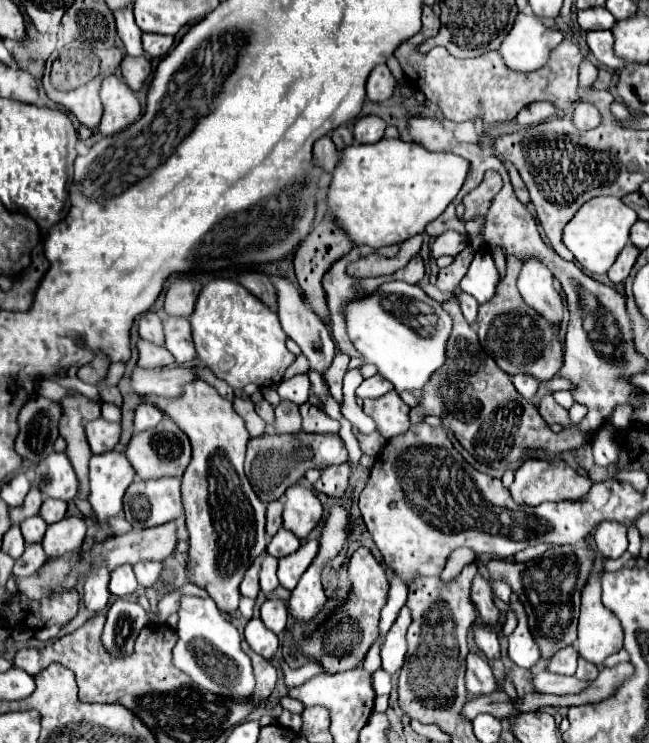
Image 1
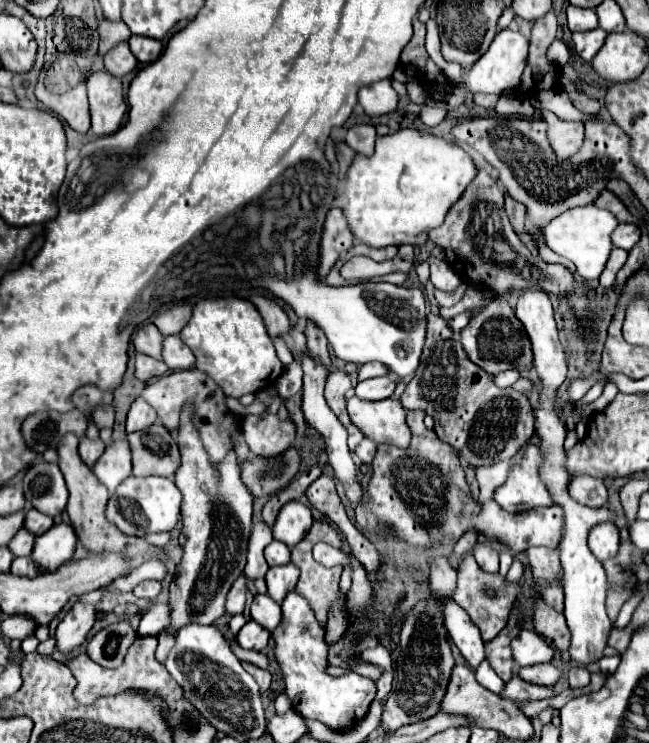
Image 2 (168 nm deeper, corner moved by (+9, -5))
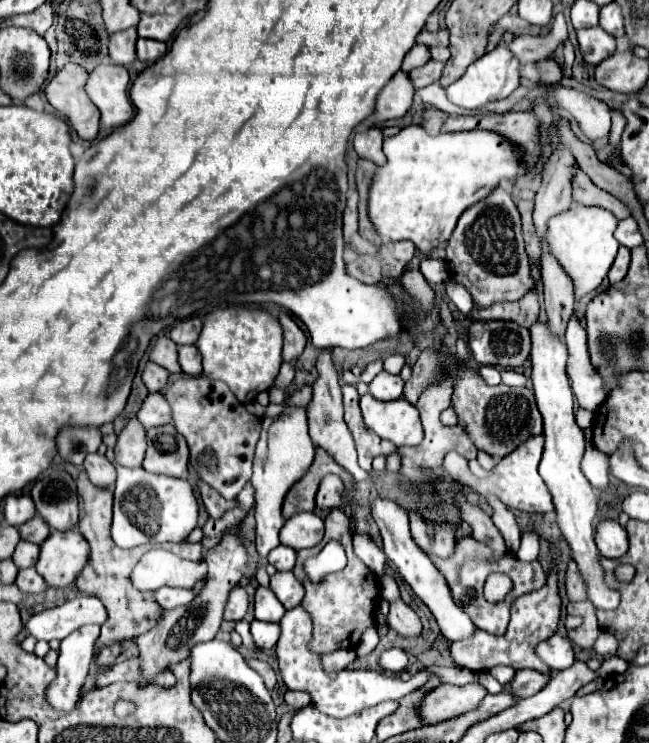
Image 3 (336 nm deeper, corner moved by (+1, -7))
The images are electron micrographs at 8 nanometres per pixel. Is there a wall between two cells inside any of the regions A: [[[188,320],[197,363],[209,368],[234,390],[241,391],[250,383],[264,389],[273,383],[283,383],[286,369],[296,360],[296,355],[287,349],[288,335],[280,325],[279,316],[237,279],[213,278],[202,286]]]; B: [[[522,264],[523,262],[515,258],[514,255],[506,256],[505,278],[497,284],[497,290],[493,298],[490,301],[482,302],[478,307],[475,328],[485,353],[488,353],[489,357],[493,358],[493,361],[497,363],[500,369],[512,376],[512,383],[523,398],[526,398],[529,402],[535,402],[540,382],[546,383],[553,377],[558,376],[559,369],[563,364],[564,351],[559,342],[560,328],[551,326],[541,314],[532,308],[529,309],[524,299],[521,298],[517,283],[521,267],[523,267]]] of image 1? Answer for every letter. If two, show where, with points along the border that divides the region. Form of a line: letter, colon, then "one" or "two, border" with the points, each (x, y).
A: one
B: two, border (512, 376), (519, 372), (524, 372), (534, 376), (539, 382)

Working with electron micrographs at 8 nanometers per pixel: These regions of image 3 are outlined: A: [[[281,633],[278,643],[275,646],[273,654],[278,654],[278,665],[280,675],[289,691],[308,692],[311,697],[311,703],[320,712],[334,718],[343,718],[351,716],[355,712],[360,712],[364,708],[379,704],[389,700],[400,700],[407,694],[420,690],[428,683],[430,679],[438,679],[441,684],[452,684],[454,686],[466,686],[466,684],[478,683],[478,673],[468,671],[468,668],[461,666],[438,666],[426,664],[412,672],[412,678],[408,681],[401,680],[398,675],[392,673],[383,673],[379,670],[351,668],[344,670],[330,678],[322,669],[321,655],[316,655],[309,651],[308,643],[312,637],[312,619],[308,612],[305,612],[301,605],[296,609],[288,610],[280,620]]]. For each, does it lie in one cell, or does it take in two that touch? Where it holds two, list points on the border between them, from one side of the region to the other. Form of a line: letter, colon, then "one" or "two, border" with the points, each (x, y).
A: one

